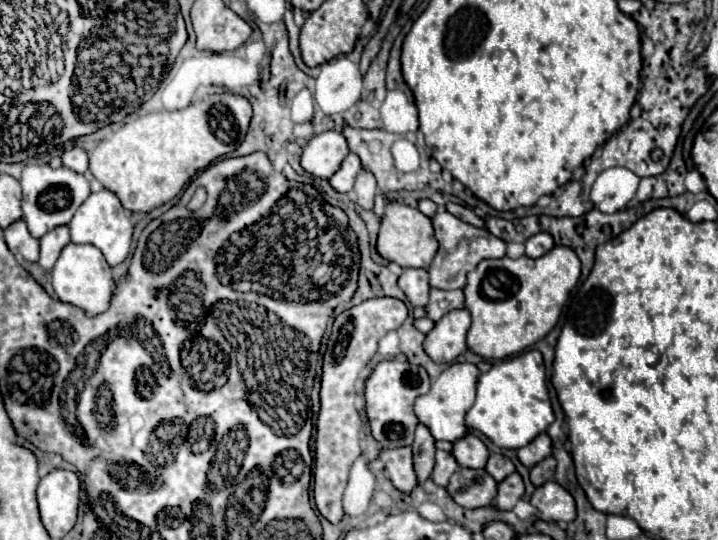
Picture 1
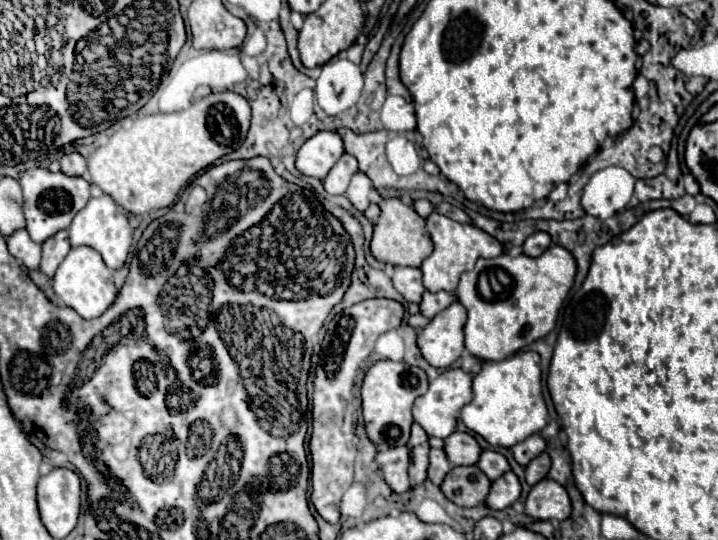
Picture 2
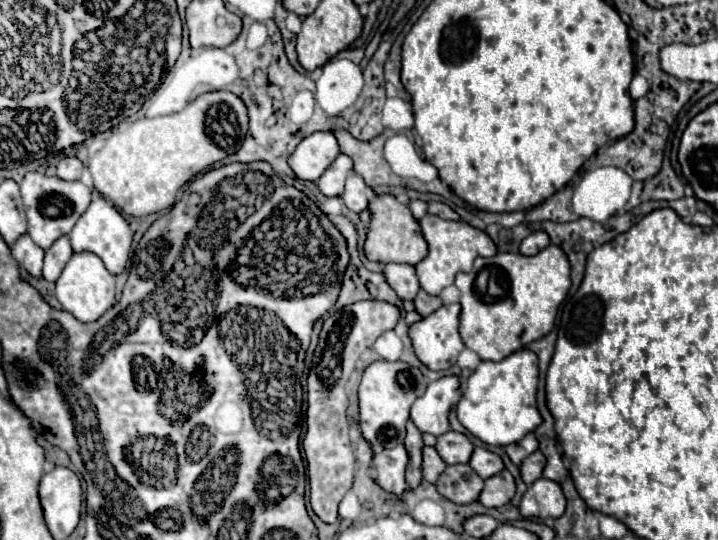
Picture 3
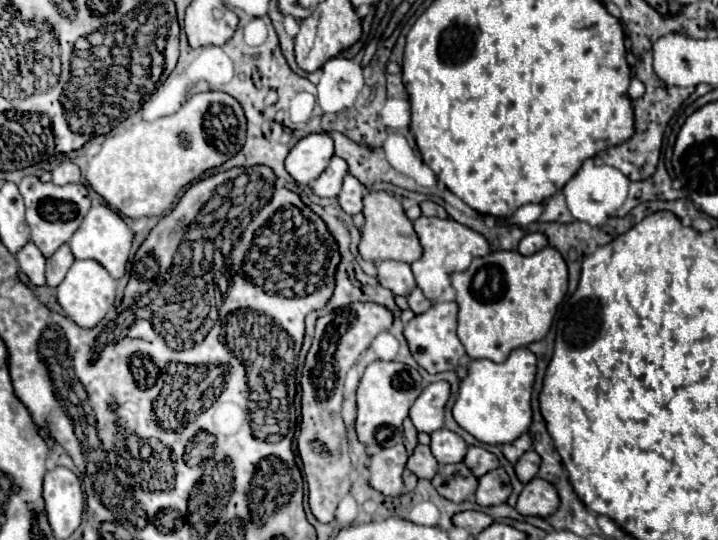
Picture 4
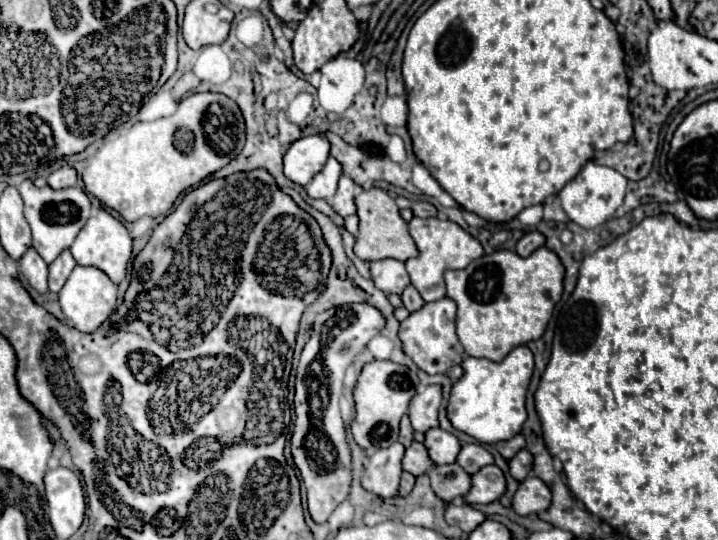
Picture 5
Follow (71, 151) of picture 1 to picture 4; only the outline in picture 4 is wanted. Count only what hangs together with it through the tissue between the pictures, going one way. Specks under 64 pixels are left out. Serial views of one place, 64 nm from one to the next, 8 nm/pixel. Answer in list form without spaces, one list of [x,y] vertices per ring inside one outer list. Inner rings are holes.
[[[62,162],[58,168],[52,170],[52,182],[54,184],[70,184],[80,180],[80,168],[74,162]]]

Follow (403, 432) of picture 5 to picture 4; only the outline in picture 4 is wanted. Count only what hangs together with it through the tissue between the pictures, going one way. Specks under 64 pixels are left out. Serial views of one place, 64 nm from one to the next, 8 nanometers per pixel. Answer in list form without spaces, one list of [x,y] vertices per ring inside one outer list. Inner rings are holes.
[[[410,418],[404,420],[404,446],[406,446],[408,454],[412,454],[414,448],[418,446],[418,432],[416,432],[414,424],[410,422]]]

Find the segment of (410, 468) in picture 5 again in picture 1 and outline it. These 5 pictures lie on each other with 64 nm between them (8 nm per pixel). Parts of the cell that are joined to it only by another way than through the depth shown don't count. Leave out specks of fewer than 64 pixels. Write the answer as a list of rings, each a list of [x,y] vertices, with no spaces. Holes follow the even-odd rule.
[[[438,450],[436,452],[436,466],[434,466],[434,472],[432,472],[432,480],[438,484],[438,486],[448,486],[450,482],[450,476],[458,470],[458,462],[452,454],[444,452],[444,450]]]

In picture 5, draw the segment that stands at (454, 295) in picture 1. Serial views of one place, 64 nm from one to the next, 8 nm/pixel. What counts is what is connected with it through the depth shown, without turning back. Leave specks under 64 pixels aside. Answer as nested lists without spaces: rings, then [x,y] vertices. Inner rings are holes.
[[[408,286],[404,292],[402,292],[402,300],[404,300],[404,306],[410,310],[410,312],[416,312],[420,310],[426,302],[422,300],[420,292],[414,288],[414,286]]]

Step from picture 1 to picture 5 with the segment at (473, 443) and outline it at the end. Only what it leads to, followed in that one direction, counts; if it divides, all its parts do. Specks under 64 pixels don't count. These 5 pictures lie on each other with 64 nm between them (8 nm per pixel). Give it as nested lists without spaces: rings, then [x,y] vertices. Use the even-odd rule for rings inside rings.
[[[432,428],[426,432],[424,446],[428,448],[428,454],[434,464],[452,464],[460,454],[462,442],[442,428]]]

